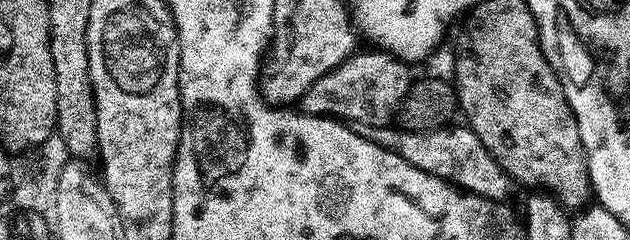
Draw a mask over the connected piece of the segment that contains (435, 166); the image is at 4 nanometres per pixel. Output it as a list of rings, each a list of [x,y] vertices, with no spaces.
[[[385,124],[364,126],[362,133],[371,142],[392,150],[398,156],[402,156],[402,160],[414,164],[414,168],[422,168],[422,172],[430,172],[434,176],[454,183],[461,190],[470,190],[483,198],[504,200],[504,197],[514,189],[512,179],[496,163],[492,153],[482,144],[482,140],[478,140],[471,126],[456,125],[439,126],[437,130],[410,130],[396,124]]]

